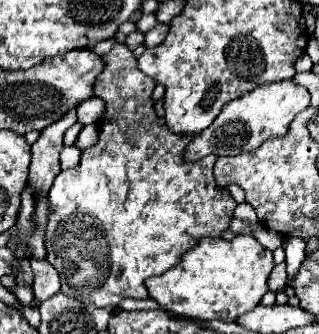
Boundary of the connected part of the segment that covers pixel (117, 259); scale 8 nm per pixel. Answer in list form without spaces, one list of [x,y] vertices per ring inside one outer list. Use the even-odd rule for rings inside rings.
[[[117,44],[103,58],[107,66],[95,84],[95,96],[107,104],[99,122],[99,140],[91,148],[83,150],[79,166],[63,170],[55,178],[49,192],[53,214],[45,234],[47,260],[61,276],[61,292],[99,308],[119,306],[123,298],[147,300],[149,292],[145,280],[173,268],[179,262],[179,256],[187,252],[195,240],[221,236],[229,228],[237,206],[233,196],[215,184],[215,156],[207,156],[193,164],[183,160],[183,150],[191,136],[173,134],[165,128],[165,120],[157,118],[151,100],[155,82],[137,68],[137,58],[127,44]]]

